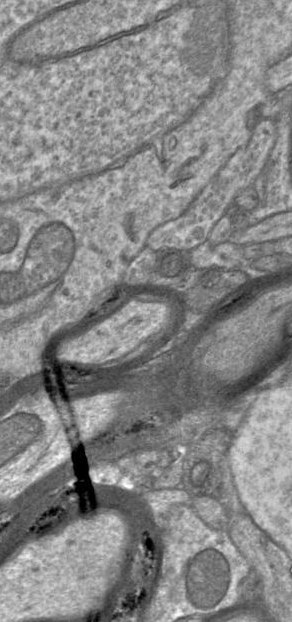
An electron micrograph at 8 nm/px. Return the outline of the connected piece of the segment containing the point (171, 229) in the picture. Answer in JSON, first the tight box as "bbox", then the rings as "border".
{"bbox":[146,118,276,252],"border":[[[260,118],[253,127],[249,142],[229,158],[181,216],[161,224],[149,234],[146,247],[156,252],[164,249],[191,251],[204,243],[217,221],[225,213],[232,211],[234,199],[238,193],[253,185],[266,164],[276,136],[274,119]]]}

